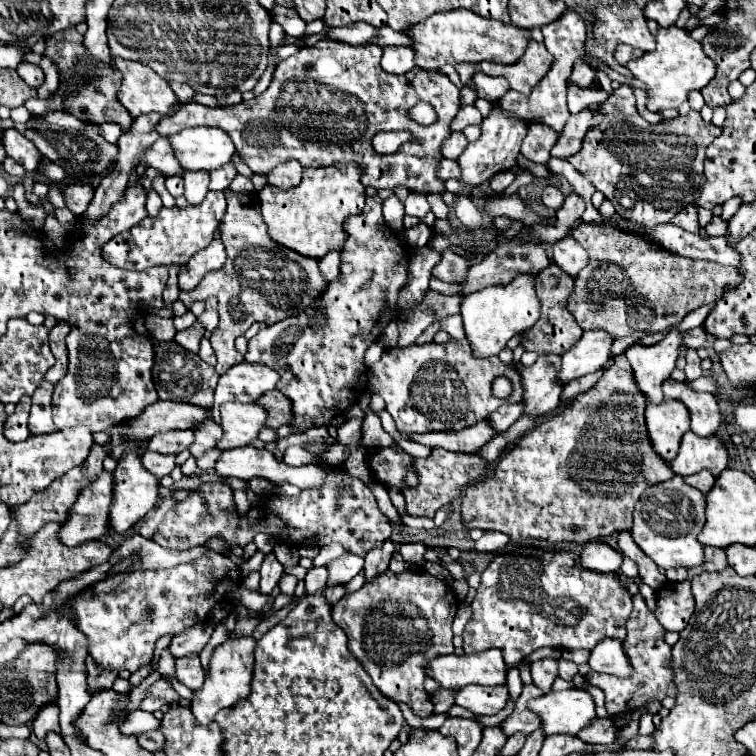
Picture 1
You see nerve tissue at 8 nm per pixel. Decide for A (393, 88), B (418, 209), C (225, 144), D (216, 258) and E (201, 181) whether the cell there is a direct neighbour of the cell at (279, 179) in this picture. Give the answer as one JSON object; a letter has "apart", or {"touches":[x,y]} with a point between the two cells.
{"A":{"touches":[285,161]},"B":"apart","C":"apart","D":"apart","E":"apart"}

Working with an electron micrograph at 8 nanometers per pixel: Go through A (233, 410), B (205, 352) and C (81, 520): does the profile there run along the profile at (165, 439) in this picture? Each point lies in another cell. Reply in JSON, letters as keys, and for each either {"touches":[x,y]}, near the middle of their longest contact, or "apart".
{"A":"apart","B":"apart","C":"apart"}

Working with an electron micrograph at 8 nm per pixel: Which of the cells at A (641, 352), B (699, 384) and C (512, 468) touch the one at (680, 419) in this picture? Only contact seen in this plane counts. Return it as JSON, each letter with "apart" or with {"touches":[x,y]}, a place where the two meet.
{"A":{"touches":[655,403]},"B":"apart","C":{"touches":[649,438]}}

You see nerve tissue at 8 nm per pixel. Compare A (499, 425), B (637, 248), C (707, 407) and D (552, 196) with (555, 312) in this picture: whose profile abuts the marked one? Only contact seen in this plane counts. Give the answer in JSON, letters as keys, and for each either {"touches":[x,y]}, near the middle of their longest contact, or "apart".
{"A":"apart","B":{"touches":[568,308]},"C":"apart","D":"apart"}

